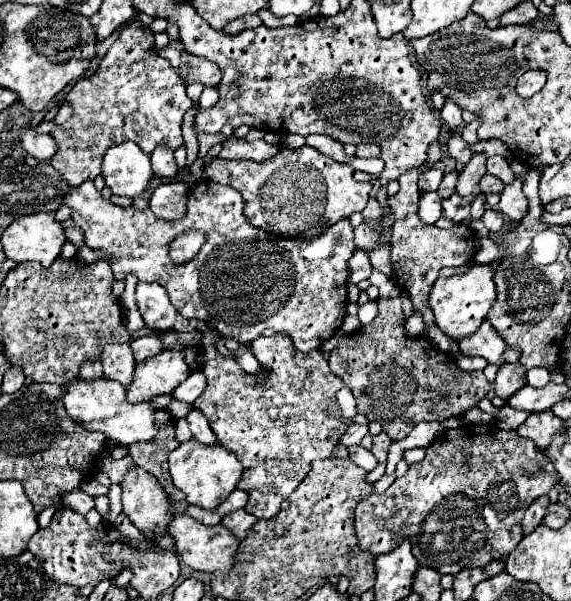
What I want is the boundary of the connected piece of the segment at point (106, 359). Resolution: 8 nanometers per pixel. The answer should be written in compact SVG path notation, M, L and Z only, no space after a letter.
M130 343L104 347L100 361L102 361L102 367L104 367L104 377L114 379L114 381L122 383L124 387L130 385L132 375L134 375L134 365L136 365Z

